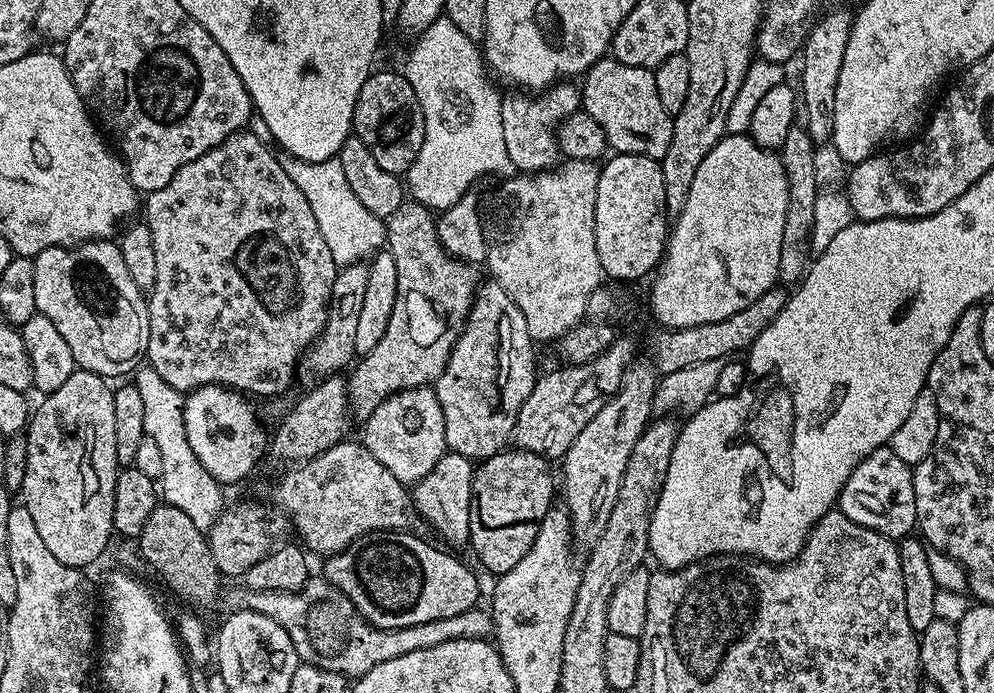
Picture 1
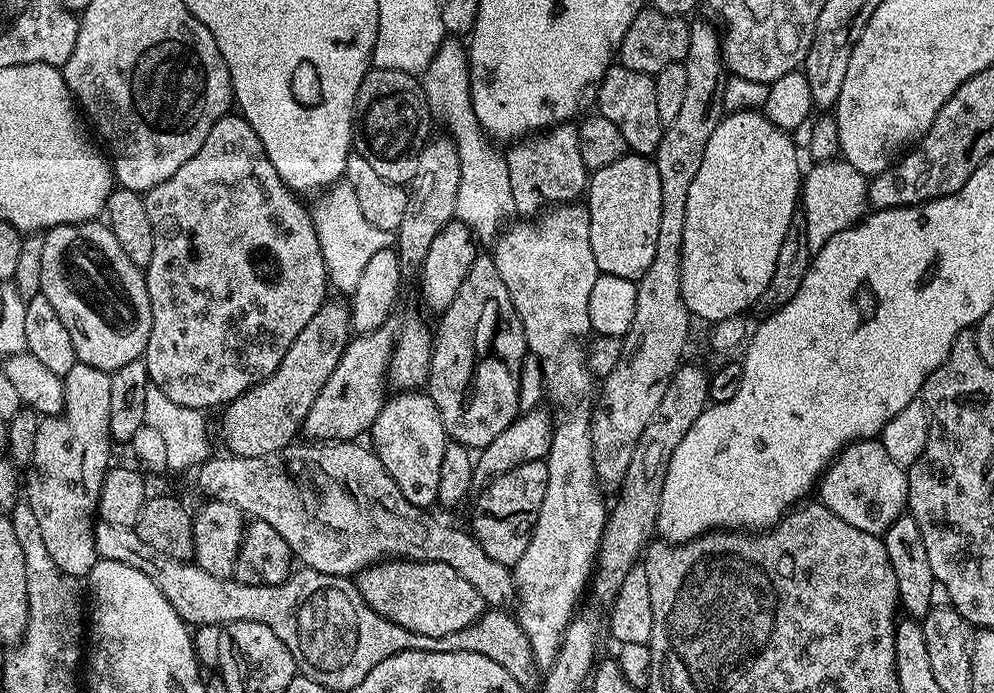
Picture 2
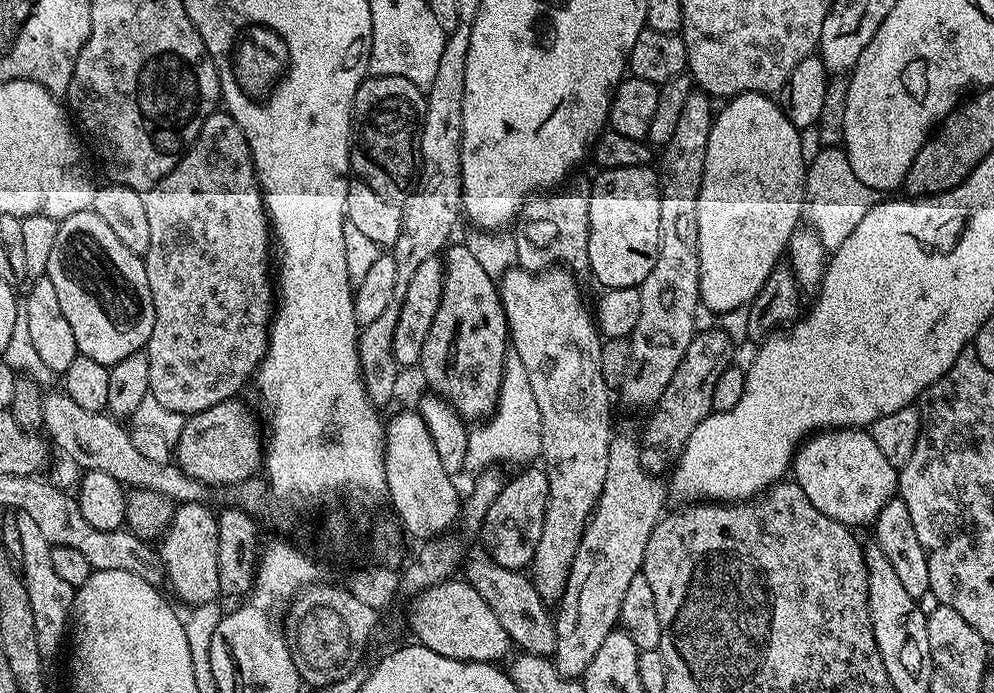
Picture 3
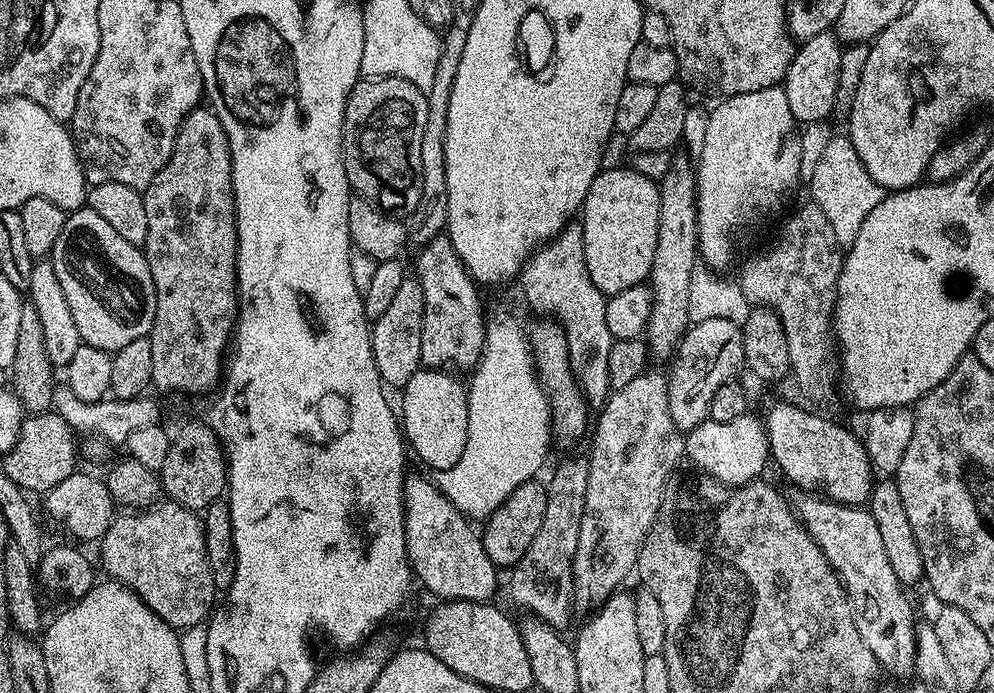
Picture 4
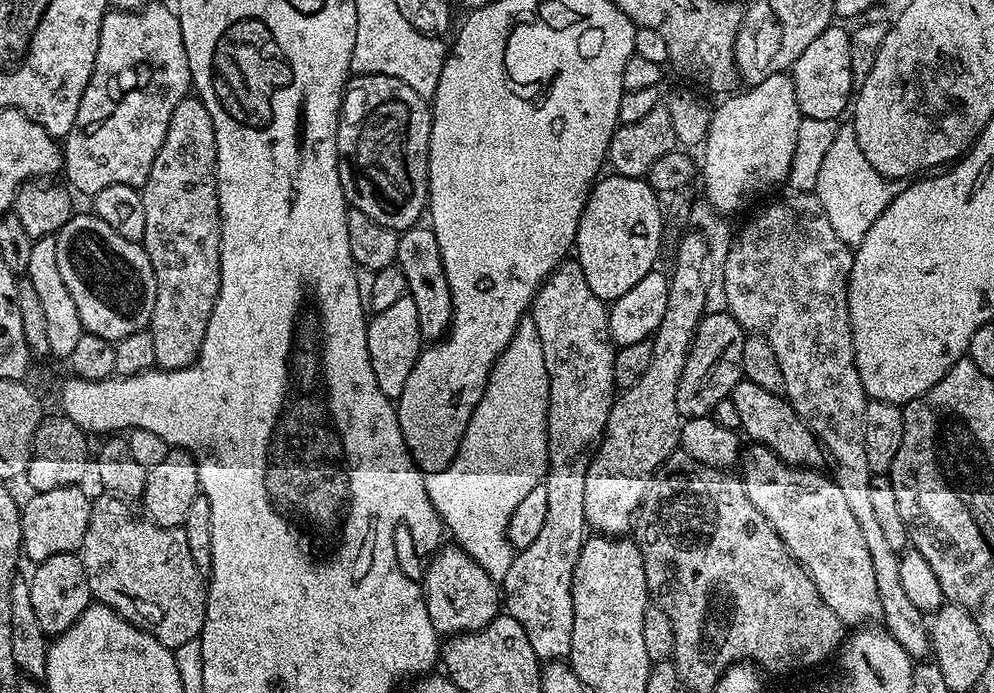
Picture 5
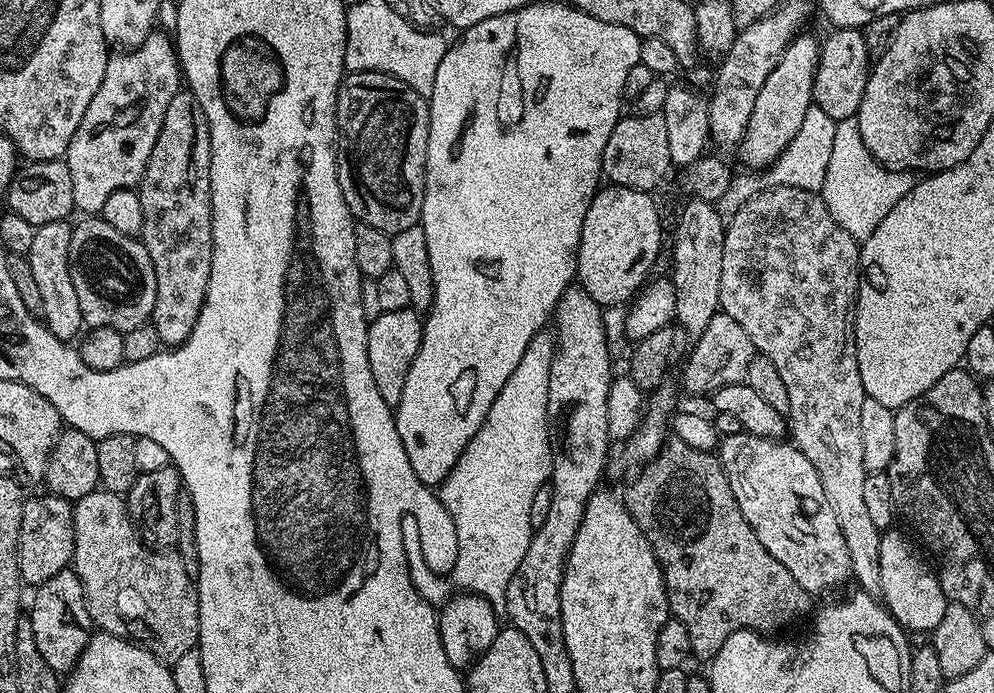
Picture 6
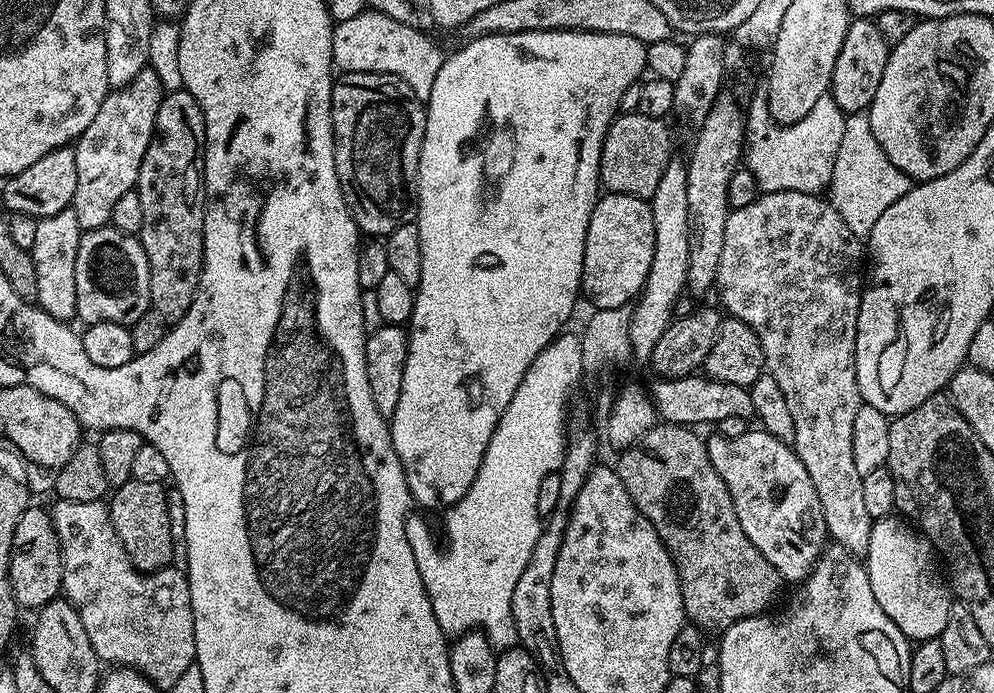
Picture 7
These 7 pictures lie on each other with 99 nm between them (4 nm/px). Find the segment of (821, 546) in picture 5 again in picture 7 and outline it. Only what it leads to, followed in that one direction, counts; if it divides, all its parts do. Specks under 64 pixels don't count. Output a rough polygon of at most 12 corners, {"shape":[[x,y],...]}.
{"shape":[[763,430],[706,447],[746,538],[803,582],[829,535],[795,447]]}

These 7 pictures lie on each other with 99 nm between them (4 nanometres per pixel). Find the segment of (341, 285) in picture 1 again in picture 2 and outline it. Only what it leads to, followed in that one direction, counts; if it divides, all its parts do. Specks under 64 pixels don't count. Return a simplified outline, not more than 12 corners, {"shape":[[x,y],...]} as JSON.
{"shape":[[325,300],[274,374],[223,409],[231,455],[297,439],[350,339]]}

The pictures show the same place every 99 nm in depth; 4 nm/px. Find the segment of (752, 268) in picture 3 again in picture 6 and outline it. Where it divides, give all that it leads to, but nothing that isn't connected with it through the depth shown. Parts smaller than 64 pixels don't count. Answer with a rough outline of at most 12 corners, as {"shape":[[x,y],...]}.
{"shape":[[798,34],[774,66],[738,145],[765,169],[798,134],[821,41]]}

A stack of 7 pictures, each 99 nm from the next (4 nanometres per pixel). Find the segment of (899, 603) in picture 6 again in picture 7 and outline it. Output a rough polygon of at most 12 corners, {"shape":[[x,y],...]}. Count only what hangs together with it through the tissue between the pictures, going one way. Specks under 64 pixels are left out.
{"shape":[[873,520],[862,563],[909,641],[939,638],[954,596],[923,532]]}

